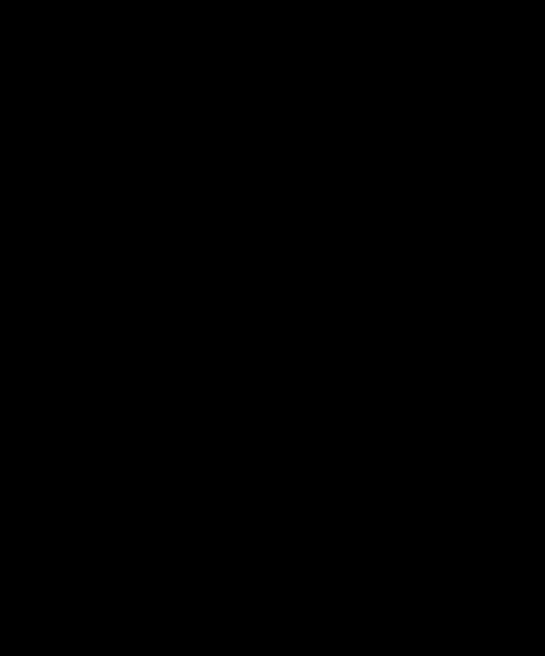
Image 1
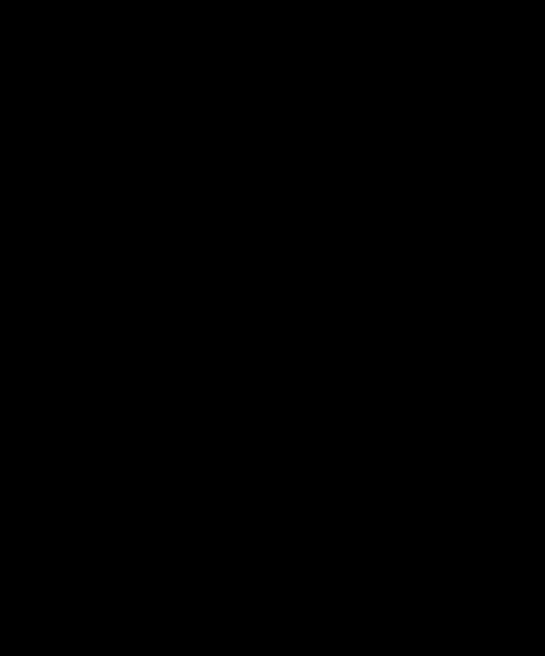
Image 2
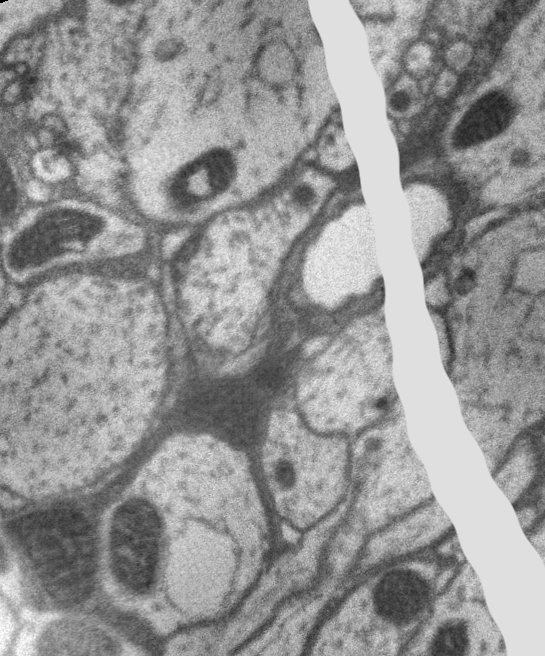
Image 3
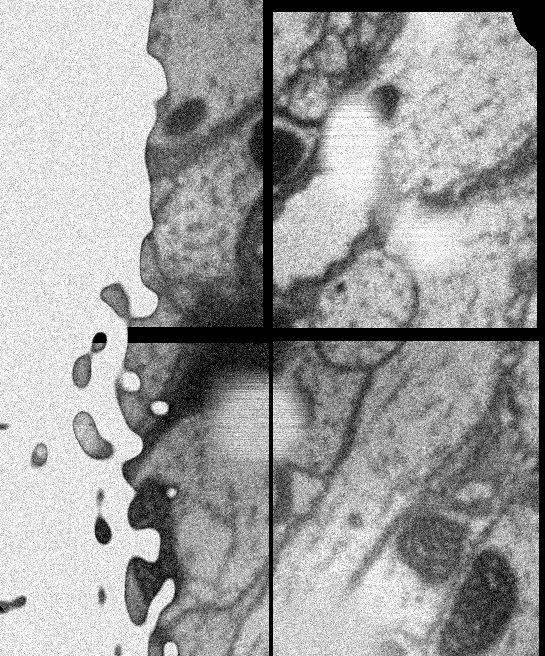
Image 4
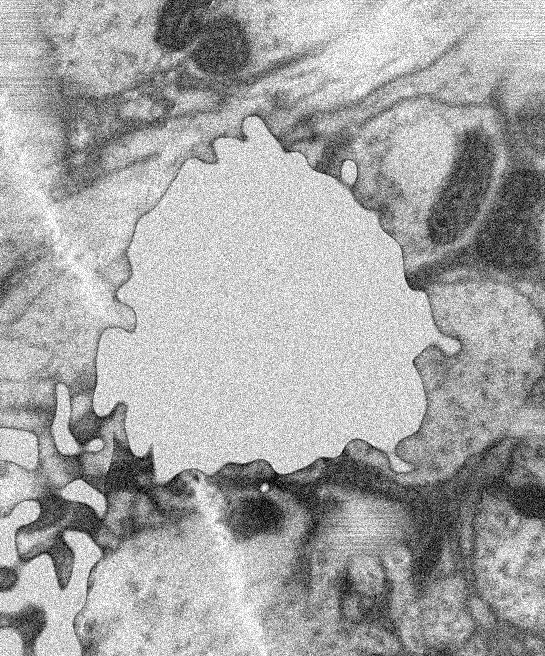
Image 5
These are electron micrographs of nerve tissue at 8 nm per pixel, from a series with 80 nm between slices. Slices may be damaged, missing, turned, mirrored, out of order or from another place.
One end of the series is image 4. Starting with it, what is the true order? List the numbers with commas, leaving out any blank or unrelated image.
4, 5, 3

